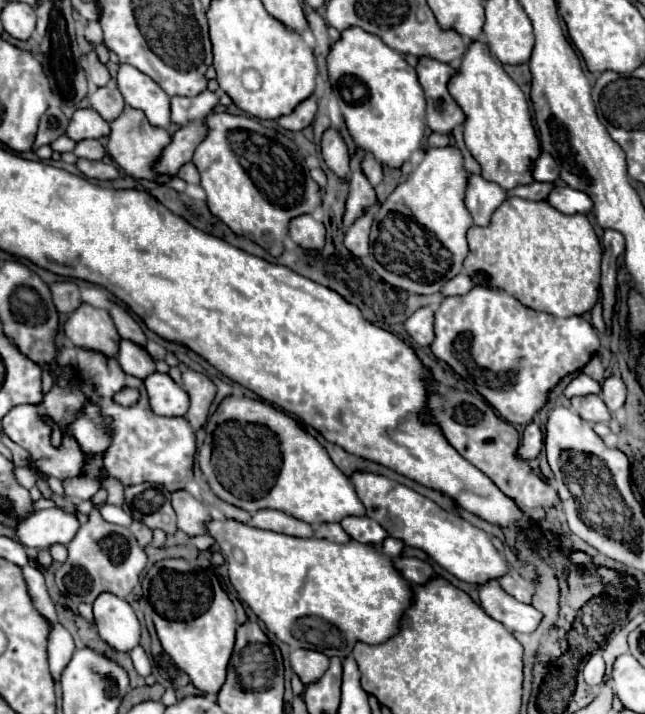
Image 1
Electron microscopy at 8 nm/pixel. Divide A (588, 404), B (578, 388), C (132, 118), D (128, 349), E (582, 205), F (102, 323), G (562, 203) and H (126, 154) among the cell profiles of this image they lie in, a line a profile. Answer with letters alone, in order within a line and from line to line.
A
B
C H
D
E G
F

